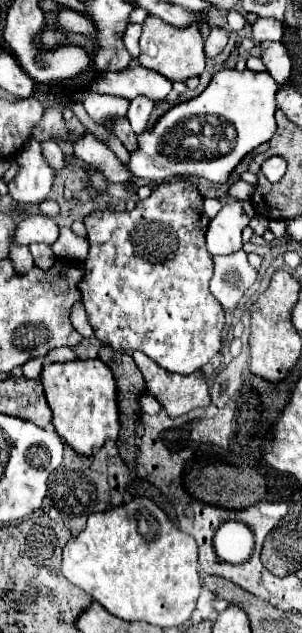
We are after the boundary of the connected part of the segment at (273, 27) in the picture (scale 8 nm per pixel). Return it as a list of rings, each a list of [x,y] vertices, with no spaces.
[[[258,19],[252,27],[254,41],[280,41],[282,33],[284,33],[282,23],[274,19]]]

